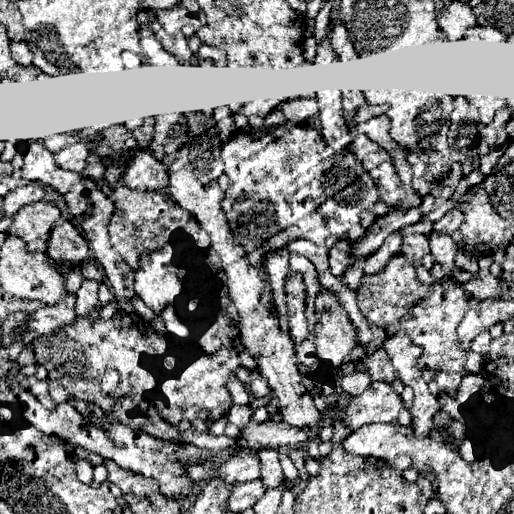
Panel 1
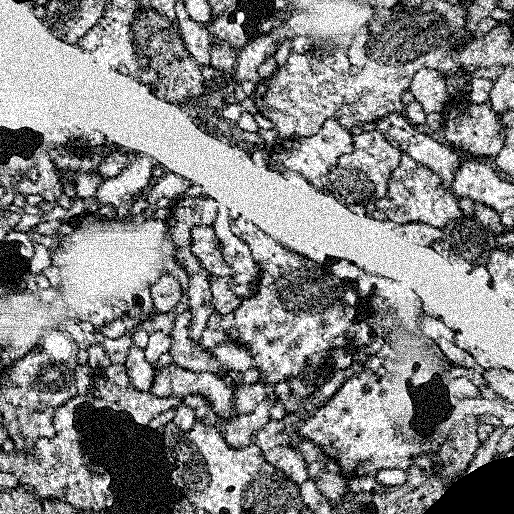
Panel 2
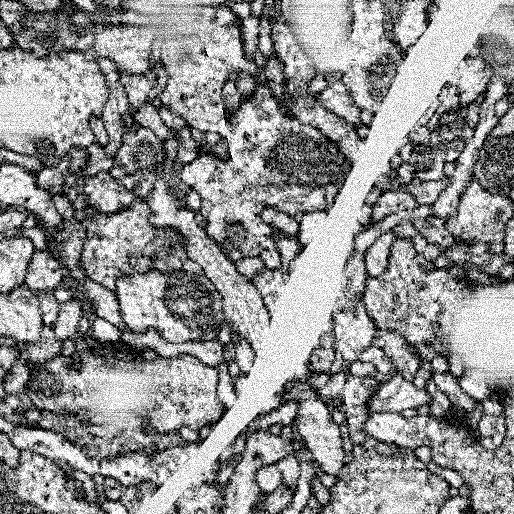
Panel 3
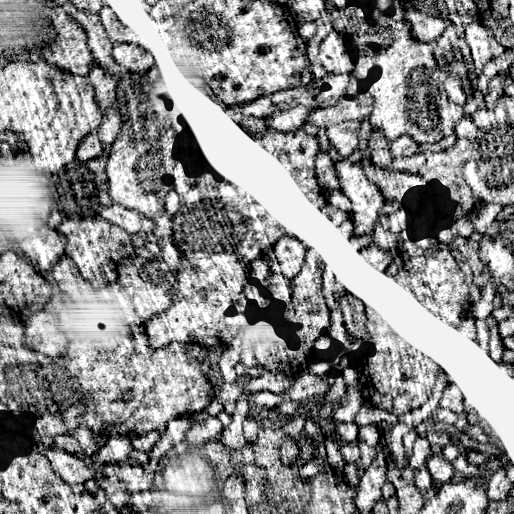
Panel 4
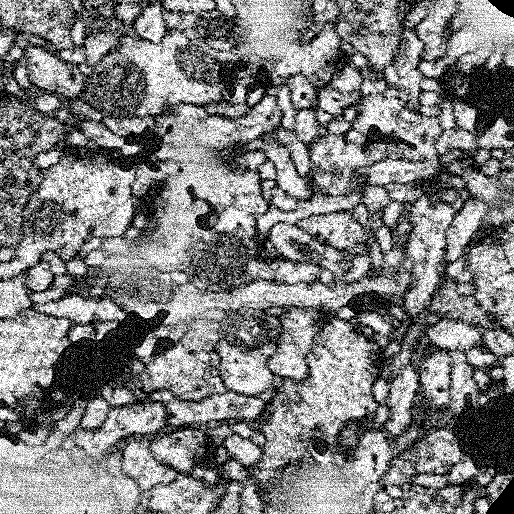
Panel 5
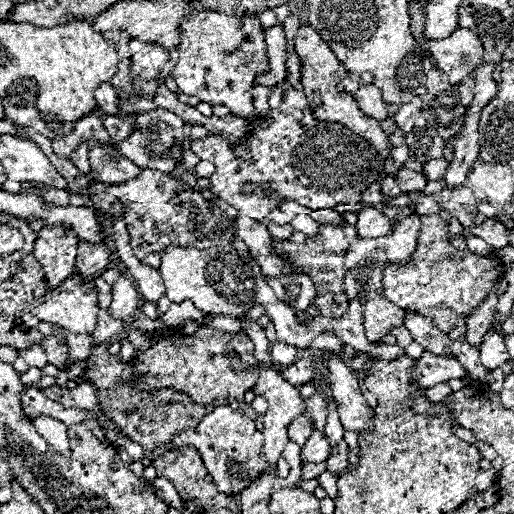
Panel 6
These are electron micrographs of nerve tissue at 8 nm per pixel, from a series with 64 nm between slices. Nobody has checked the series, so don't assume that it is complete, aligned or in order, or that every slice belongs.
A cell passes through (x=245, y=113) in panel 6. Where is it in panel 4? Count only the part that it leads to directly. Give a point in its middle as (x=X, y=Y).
(x=240, y=48)

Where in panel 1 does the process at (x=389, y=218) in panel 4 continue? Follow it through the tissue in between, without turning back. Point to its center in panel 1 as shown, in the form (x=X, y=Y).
(x=416, y=247)

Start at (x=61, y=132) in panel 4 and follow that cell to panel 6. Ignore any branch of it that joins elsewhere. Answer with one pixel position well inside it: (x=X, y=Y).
(x=47, y=77)

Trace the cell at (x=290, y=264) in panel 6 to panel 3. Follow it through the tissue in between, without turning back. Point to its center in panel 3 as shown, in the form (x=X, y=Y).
(x=272, y=285)

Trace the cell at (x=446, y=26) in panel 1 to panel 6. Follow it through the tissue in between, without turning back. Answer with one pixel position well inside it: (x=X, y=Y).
(x=441, y=20)

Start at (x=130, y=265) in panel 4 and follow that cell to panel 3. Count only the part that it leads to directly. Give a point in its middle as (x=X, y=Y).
(x=183, y=308)

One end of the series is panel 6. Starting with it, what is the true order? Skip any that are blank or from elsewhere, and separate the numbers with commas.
6, 3, 1, 5, 2, 4

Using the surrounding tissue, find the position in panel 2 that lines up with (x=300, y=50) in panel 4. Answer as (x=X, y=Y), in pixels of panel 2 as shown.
(x=322, y=451)

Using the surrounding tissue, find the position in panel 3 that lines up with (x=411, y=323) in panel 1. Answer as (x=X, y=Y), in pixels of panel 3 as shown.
(x=416, y=316)

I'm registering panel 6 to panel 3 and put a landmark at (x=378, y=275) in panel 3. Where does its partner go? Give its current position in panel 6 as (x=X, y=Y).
(x=401, y=253)

